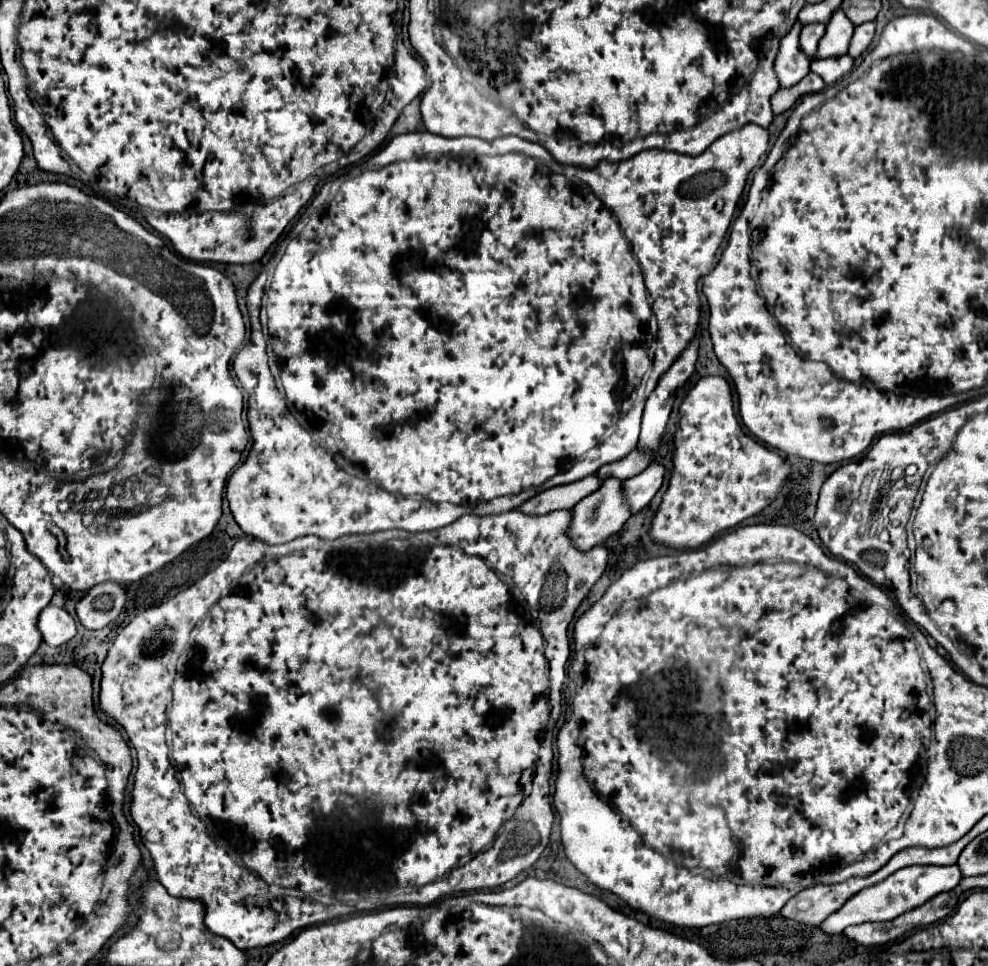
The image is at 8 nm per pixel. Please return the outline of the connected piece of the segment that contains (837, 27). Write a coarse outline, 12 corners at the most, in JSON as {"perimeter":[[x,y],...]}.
{"perimeter":[[842,10],[826,24],[816,58],[848,52],[854,24]]}

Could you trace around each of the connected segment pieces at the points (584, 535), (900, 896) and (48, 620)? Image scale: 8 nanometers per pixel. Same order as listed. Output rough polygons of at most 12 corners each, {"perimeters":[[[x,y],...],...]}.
{"perimeters":[[[604,480],[570,512],[566,534],[582,552],[630,518],[622,482]],[[912,866],[864,888],[820,924],[834,936],[894,920],[962,880],[954,866]],[[46,606],[38,628],[48,646],[62,646],[76,634],[64,608]]]}

